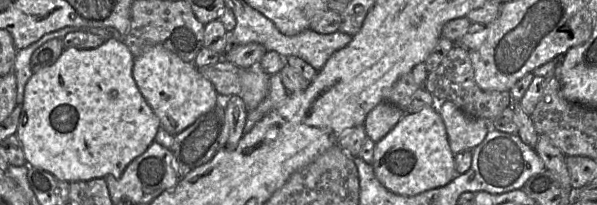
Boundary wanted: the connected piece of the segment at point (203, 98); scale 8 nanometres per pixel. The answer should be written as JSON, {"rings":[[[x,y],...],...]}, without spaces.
{"rings":[[[162,45],[152,46],[134,58],[132,74],[141,94],[159,118],[160,126],[174,137],[217,105],[217,91],[194,63],[183,61]]]}

